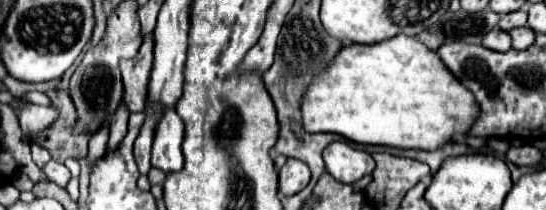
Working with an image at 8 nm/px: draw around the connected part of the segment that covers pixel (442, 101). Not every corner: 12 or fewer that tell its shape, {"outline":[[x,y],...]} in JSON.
{"outline":[[405,34],[345,46],[303,100],[307,132],[433,150],[473,92]]}

